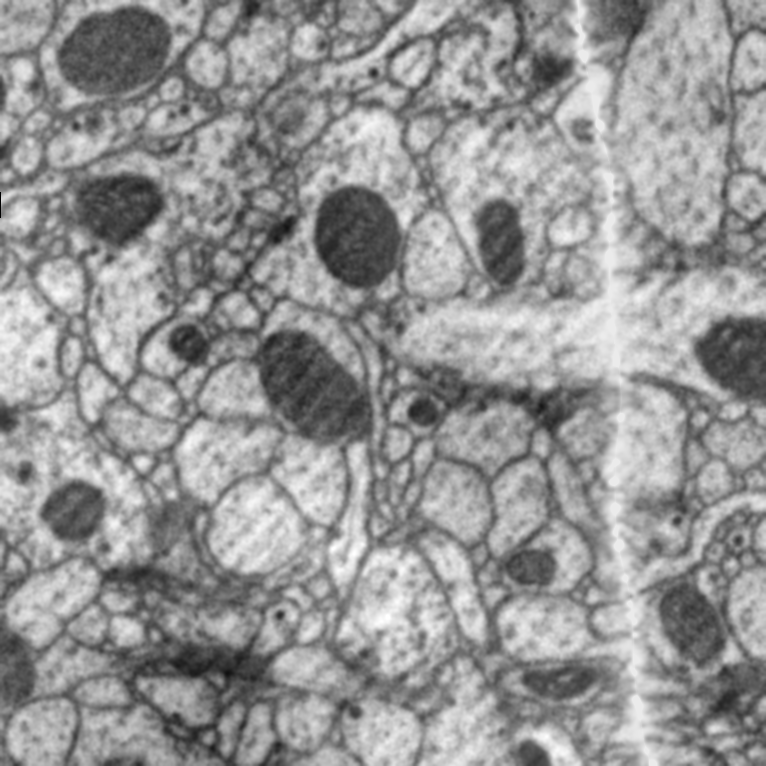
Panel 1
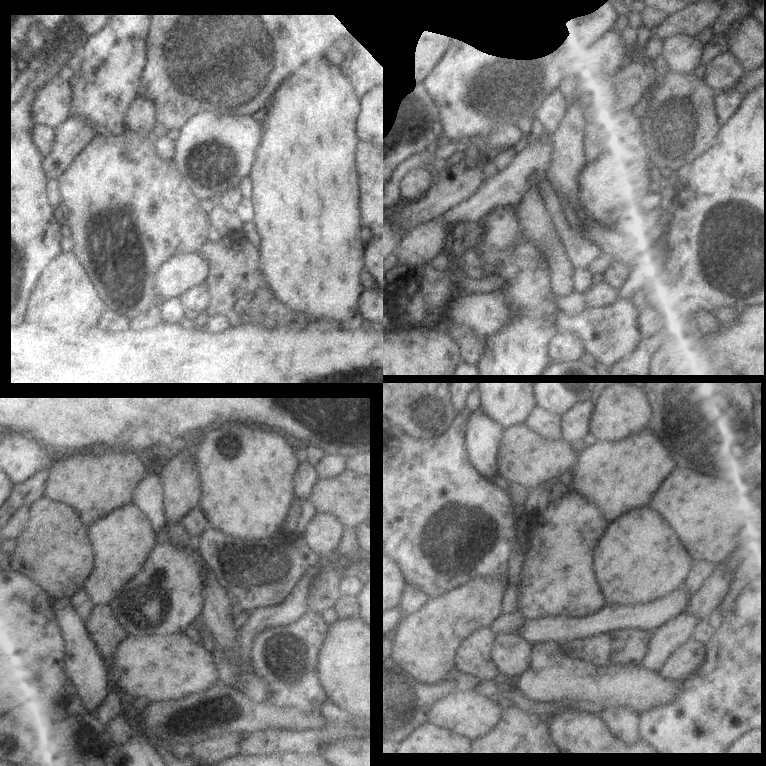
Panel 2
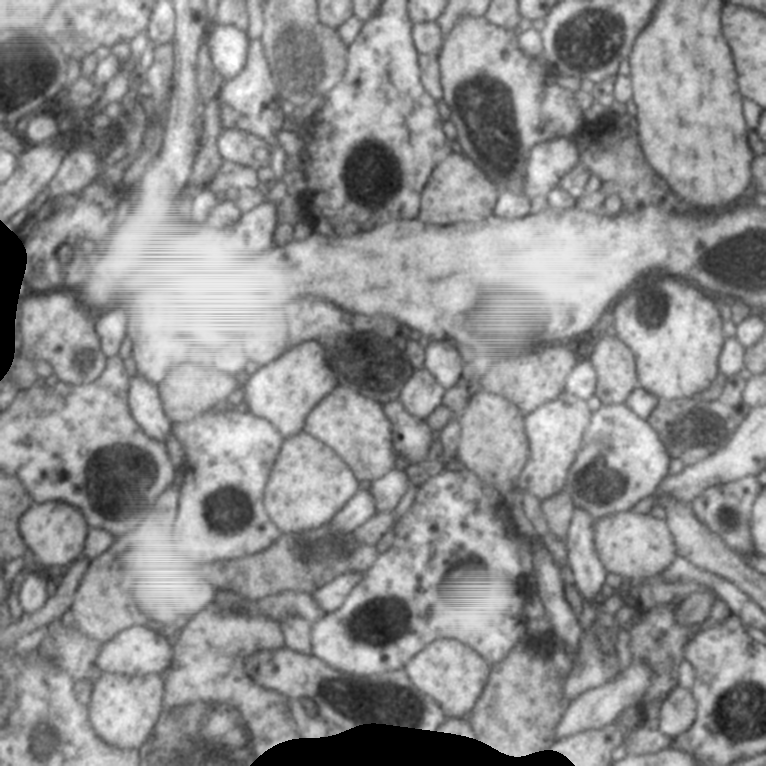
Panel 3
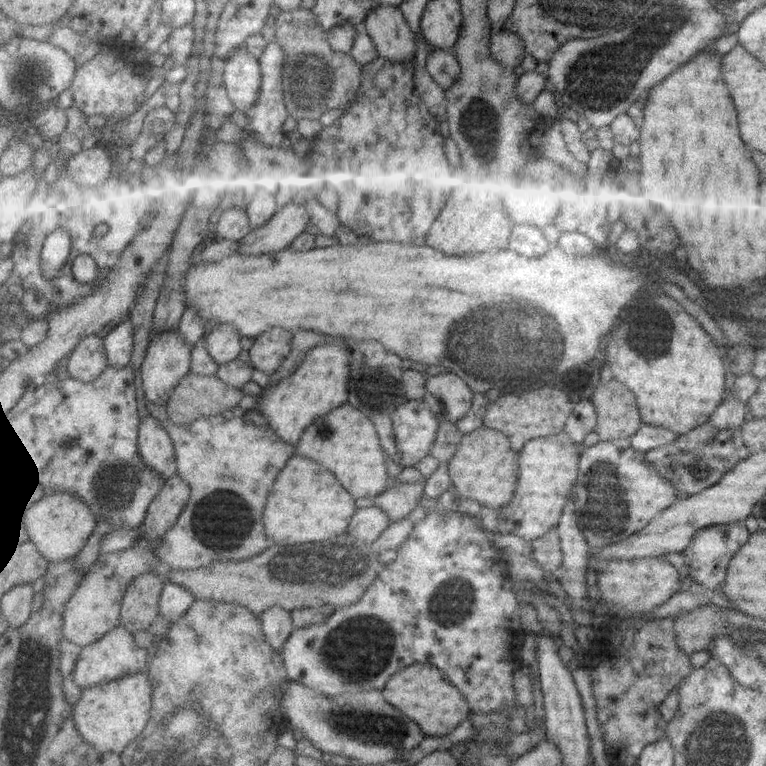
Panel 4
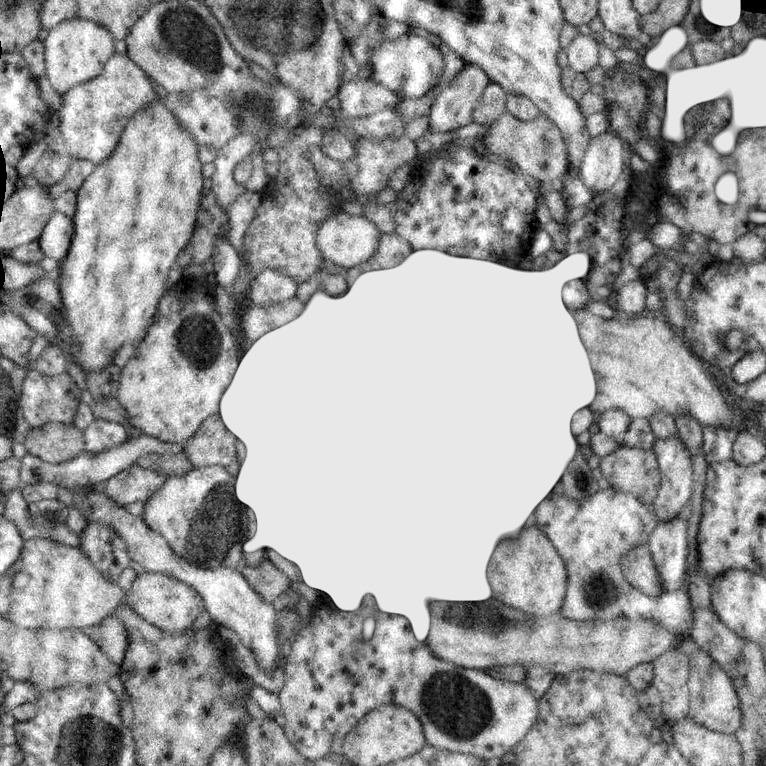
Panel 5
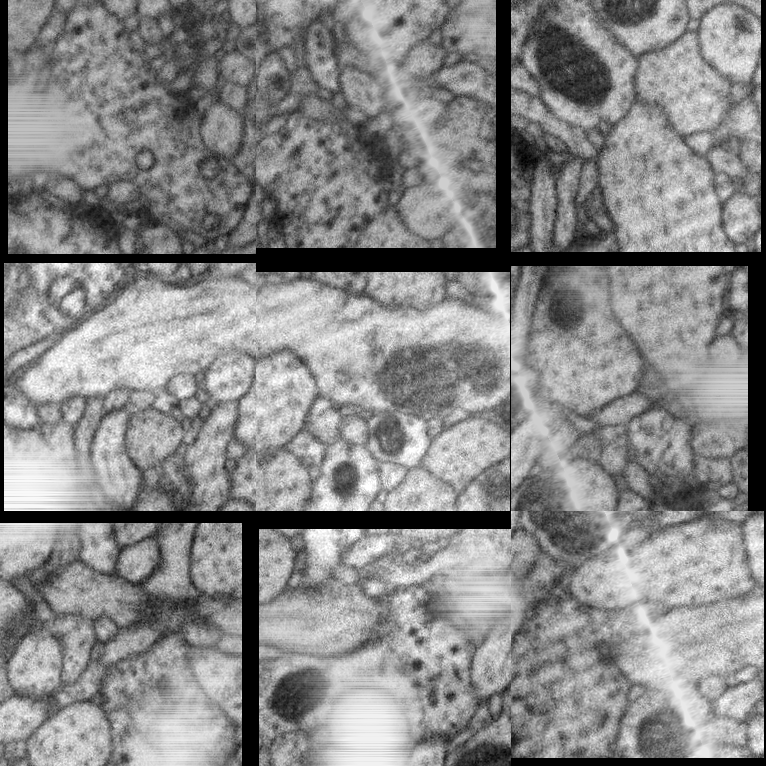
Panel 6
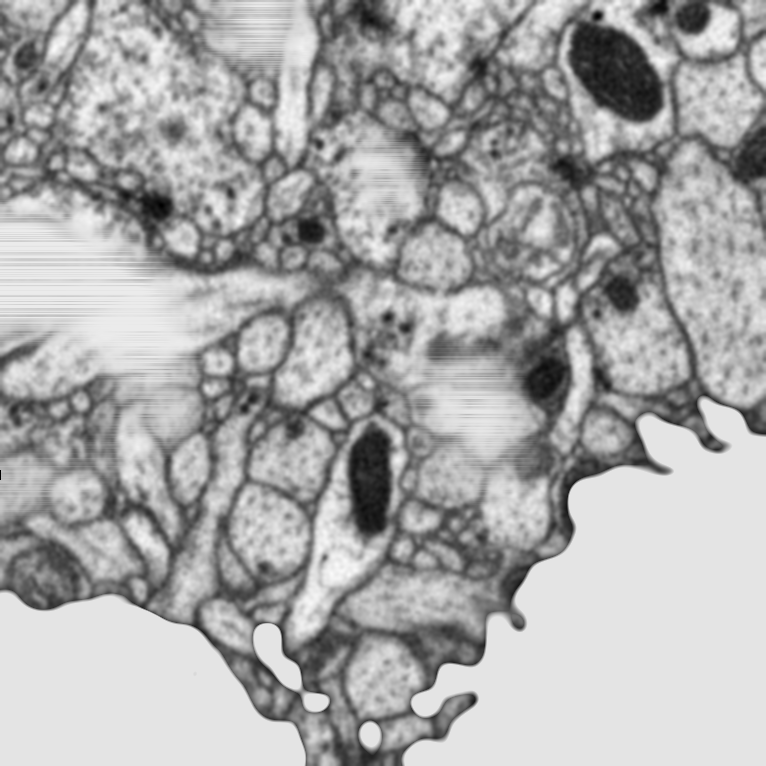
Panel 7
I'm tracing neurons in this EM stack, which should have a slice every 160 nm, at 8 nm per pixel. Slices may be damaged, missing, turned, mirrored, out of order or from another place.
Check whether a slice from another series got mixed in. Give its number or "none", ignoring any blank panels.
none

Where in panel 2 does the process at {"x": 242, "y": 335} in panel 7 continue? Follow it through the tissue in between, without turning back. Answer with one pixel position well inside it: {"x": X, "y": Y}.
{"x": 622, "y": 410}

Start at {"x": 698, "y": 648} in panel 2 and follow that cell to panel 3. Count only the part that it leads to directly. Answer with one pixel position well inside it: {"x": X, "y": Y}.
{"x": 330, "y": 598}

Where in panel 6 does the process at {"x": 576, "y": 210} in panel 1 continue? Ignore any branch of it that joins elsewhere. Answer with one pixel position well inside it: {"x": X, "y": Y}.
{"x": 423, "y": 209}

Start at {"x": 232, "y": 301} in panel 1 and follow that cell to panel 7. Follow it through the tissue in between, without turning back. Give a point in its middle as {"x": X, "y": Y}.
{"x": 285, "y": 198}

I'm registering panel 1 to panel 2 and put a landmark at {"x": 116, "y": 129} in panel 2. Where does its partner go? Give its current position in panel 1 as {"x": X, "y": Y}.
{"x": 487, "y": 90}

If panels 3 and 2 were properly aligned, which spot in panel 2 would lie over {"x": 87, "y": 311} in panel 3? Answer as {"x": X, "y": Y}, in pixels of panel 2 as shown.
{"x": 442, "y": 368}

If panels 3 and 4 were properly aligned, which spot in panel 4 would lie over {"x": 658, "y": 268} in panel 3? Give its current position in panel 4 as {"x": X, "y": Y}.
{"x": 671, "y": 311}

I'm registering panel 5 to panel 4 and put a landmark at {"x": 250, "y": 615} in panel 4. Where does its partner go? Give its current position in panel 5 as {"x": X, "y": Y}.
{"x": 554, "y": 684}

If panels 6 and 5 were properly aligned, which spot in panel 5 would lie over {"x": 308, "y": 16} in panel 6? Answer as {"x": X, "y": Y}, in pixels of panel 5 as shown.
{"x": 498, "y": 55}

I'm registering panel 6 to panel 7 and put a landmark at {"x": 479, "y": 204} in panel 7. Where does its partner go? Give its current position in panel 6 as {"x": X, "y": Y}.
{"x": 434, "y": 206}

